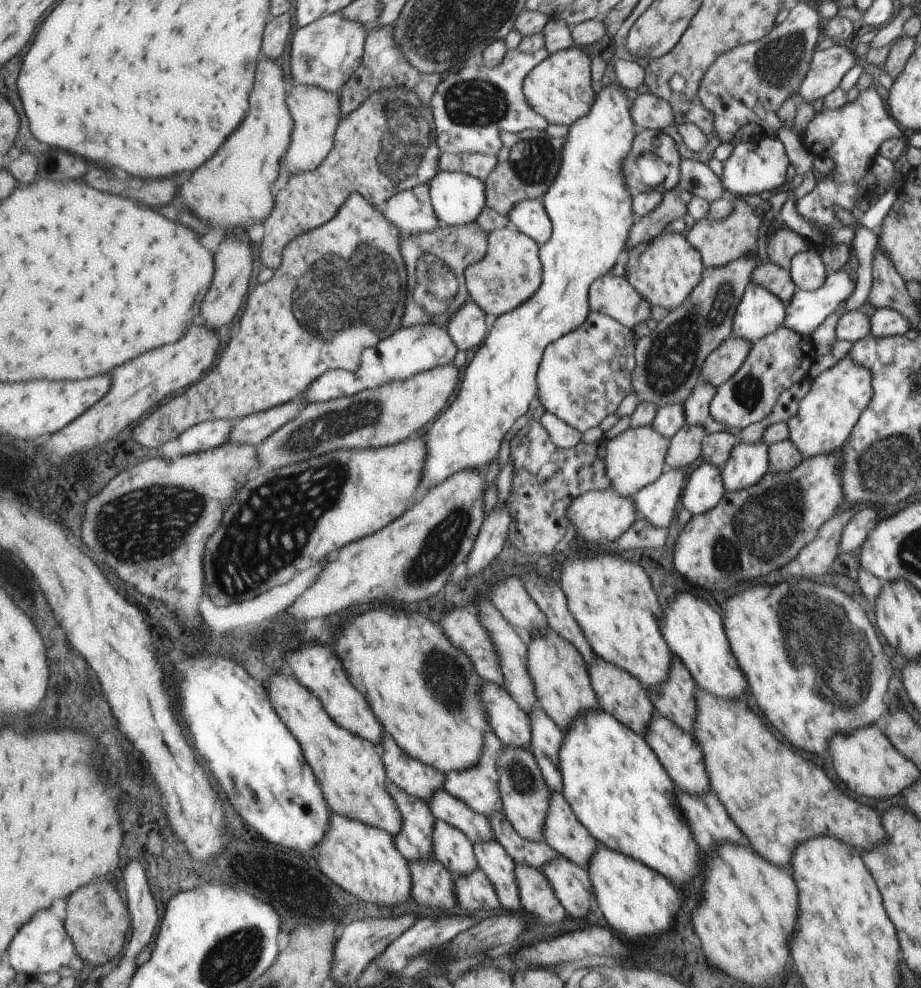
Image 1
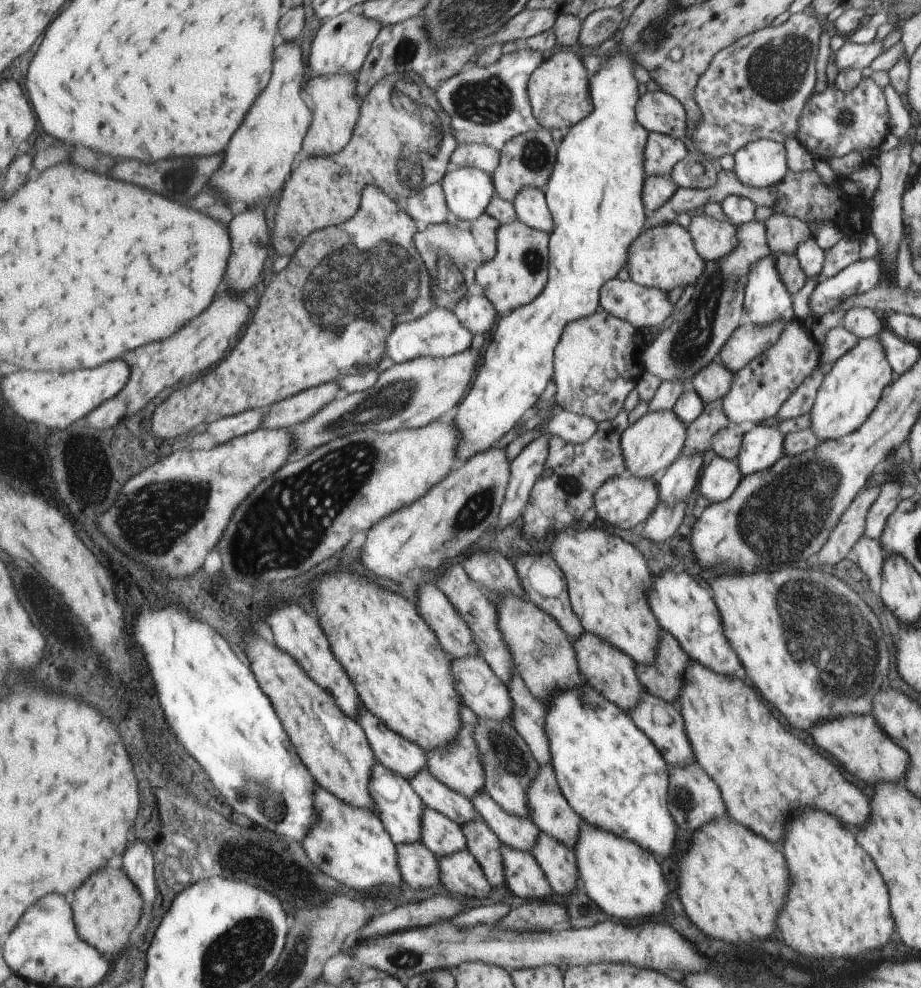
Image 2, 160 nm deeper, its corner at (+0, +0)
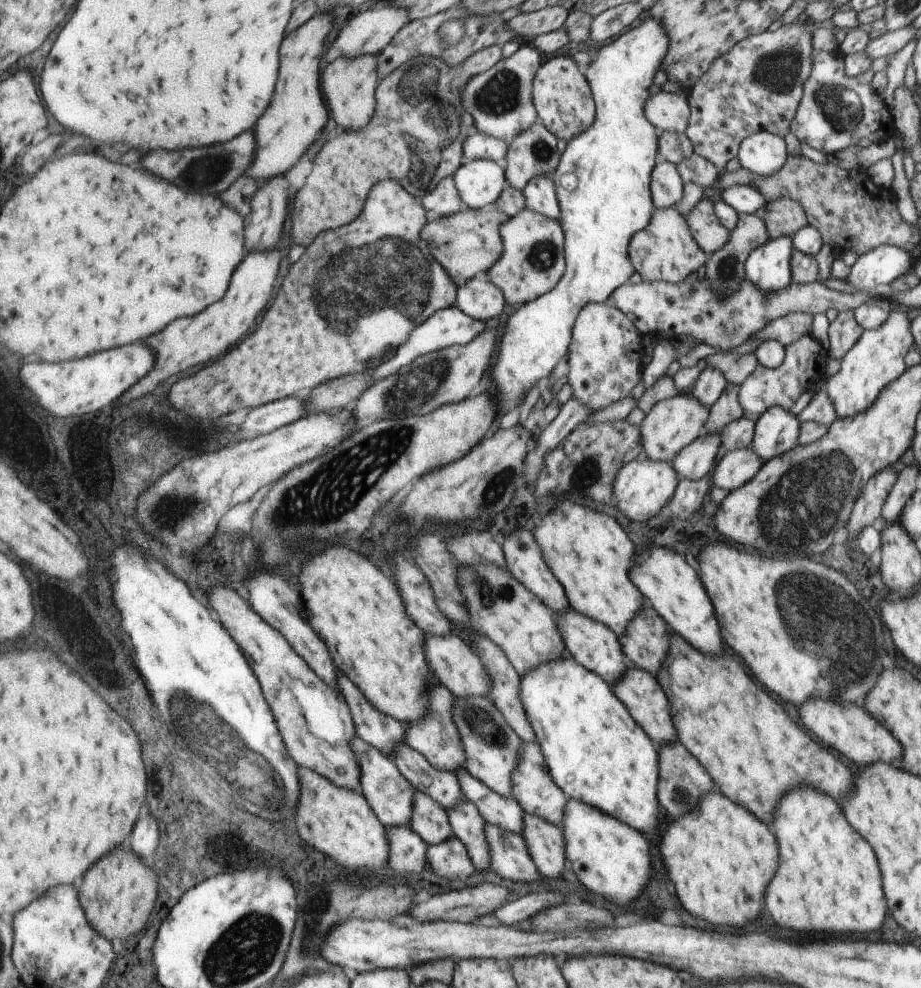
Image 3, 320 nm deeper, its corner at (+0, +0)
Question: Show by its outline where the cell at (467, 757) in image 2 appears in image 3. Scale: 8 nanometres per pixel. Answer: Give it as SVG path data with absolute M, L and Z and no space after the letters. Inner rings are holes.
M437 683L430 690L428 711L422 720L414 723L403 723L406 732L406 743L424 754L433 766L443 770L457 772L461 767L466 768L466 753L457 725L454 723L452 708L456 698L443 684Z

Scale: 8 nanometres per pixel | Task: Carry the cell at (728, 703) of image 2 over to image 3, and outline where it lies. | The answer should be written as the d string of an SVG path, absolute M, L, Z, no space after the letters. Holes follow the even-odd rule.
M668 631L668 650L664 656L665 662L655 676L656 681L668 699L668 710L676 729L675 740L693 754L693 758L711 777L715 789L727 798L733 798L733 802L749 806L757 818L765 818L767 822L771 820L771 812L779 796L797 784L817 786L817 790L825 790L824 793L833 794L833 798L839 798L855 788L849 768L833 752L821 748L807 736L807 732L793 724L785 710L765 690L751 682L745 668L737 660L727 654L703 656L689 646L683 637L679 638L673 631Z

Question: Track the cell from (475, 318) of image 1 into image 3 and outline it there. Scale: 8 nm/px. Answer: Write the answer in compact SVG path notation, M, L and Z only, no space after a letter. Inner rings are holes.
M479 275L458 288L456 305L477 320L491 320L505 312L508 302L503 290L486 275Z

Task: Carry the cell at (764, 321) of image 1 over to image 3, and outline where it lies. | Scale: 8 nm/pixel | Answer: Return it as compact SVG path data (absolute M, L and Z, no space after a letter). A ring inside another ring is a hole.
M789 237L769 238L748 254L744 262L744 278L762 291L784 289L791 280L791 260Z

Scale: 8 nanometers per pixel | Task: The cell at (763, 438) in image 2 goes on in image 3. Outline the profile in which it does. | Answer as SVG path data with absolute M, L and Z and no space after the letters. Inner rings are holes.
M775 405L756 420L750 447L765 462L795 447L799 433L798 416Z

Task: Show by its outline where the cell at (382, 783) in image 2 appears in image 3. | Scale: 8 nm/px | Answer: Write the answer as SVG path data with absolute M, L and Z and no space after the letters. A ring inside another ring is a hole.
M358 734L356 737L353 737L352 749L362 768L362 777L360 778L362 784L361 792L363 792L365 798L373 807L373 810L376 811L381 822L386 827L410 826L410 820L414 811L416 789L403 776L393 756L389 756L379 747L373 746Z

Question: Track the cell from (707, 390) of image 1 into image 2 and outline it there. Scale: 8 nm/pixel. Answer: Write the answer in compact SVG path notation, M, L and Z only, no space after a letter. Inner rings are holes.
M711 362L705 368L701 368L689 380L689 387L699 396L703 406L713 400L721 399L729 390L733 374L720 362Z

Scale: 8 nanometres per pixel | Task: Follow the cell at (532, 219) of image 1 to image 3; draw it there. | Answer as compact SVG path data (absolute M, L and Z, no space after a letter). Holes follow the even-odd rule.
M549 175L535 177L525 188L528 208L545 216L560 219L562 208L558 199L556 182Z

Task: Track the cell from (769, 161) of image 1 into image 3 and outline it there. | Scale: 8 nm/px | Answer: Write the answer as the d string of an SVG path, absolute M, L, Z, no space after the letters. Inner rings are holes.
M769 131L750 134L740 146L737 157L741 168L758 175L776 173L785 160L785 141Z

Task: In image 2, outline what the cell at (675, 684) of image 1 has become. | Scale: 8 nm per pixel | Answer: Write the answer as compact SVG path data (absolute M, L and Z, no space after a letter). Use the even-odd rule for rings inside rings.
M659 629L657 660L651 666L634 664L634 668L637 680L647 694L673 705L681 692L687 665L688 656L680 644L669 632Z

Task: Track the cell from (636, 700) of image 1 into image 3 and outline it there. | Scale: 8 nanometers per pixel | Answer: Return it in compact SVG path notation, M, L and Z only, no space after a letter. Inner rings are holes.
M571 607L555 615L558 629L567 648L567 655L581 666L598 674L602 679L609 682L618 681L618 678L625 672L628 662L625 660L616 634L613 634L607 626L584 614L579 614Z

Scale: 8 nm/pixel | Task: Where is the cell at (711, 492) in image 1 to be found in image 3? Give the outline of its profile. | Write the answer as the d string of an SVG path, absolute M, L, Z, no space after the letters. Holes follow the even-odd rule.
M750 446L727 451L712 470L711 487L732 491L753 478L763 463Z

